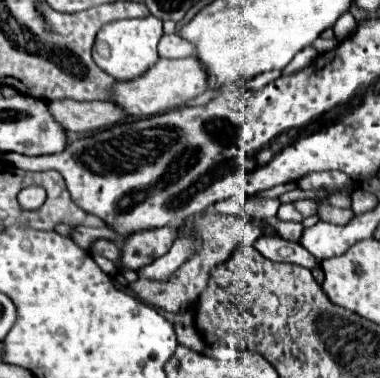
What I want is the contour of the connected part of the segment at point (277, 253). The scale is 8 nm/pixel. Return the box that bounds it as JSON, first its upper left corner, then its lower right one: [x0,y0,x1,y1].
[254,236,318,270]

